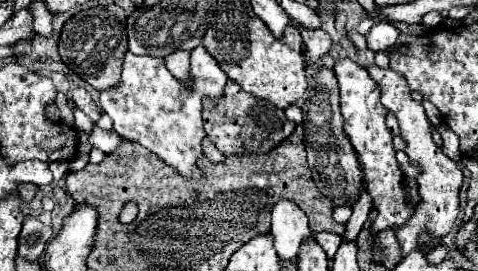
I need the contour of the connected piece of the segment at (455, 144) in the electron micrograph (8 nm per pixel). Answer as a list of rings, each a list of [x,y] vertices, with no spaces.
[[[444,123],[438,126],[438,132],[443,140],[443,152],[455,162],[461,159],[461,152],[459,150],[459,138],[457,135]]]

